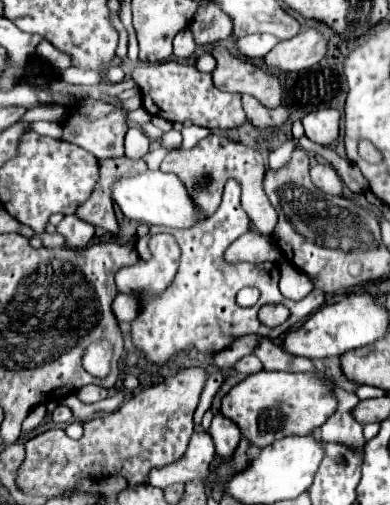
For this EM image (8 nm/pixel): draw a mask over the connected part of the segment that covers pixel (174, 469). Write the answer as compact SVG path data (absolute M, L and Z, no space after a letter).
M194 432L186 454L174 464L152 468L148 474L148 484L156 488L164 488L174 482L190 482L190 480L206 478L210 474L212 462L214 462L212 438L206 432Z

